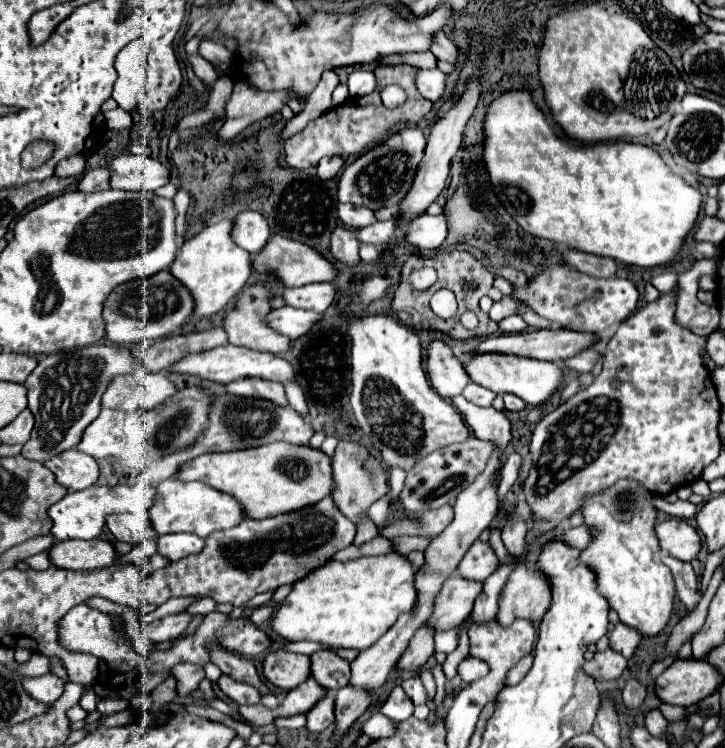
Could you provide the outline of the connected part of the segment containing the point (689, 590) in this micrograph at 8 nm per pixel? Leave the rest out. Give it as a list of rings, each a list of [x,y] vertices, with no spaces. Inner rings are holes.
[[[663,556],[663,564],[671,568],[673,580],[677,584],[677,596],[681,598],[681,602],[687,606],[689,612],[695,610],[695,606],[701,600],[701,592],[699,592],[697,576],[695,576],[691,564],[681,562],[677,558],[671,558],[671,556]]]

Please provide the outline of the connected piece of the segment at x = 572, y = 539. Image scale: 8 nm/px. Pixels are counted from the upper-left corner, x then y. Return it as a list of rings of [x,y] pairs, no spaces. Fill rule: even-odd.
[[[585,524],[579,528],[571,528],[563,534],[563,540],[575,548],[585,548],[585,544],[591,542],[591,528],[587,528]]]

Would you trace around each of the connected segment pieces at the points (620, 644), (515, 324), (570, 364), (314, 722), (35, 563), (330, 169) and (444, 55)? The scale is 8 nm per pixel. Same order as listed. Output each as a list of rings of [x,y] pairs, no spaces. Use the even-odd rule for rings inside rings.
[[[621,622],[615,626],[615,630],[609,634],[609,646],[615,650],[615,652],[619,652],[621,656],[625,656],[625,658],[631,658],[633,654],[635,654],[635,650],[637,650],[637,646],[639,646],[639,642],[641,642],[641,634],[635,630],[635,634],[633,634],[633,628],[625,628]]]
[[[513,314],[513,316],[503,318],[503,320],[499,322],[499,328],[501,328],[503,334],[515,334],[515,332],[523,332],[523,330],[527,328],[527,324],[525,324],[525,320],[523,320],[521,316]]]
[[[589,348],[589,350],[585,350],[585,352],[581,352],[581,354],[565,360],[563,364],[567,368],[571,368],[571,370],[575,370],[575,372],[581,374],[581,372],[591,372],[591,368],[595,366],[597,360],[599,360],[599,352],[593,350],[593,348]]]
[[[325,694],[311,712],[307,712],[307,730],[311,732],[323,732],[333,724],[333,708],[335,708],[335,698],[331,694]]]
[[[47,552],[29,556],[29,558],[25,560],[25,564],[27,564],[29,568],[33,568],[33,570],[45,570],[47,566],[51,566],[51,562],[49,562],[49,558],[47,558]]]
[[[339,156],[323,158],[323,160],[319,162],[319,166],[317,166],[317,176],[319,176],[321,180],[331,180],[331,178],[337,176],[337,172],[341,170],[341,166],[343,166],[343,158],[339,158]]]
[[[444,31],[435,33],[430,51],[438,60],[455,64],[458,55],[458,48]]]

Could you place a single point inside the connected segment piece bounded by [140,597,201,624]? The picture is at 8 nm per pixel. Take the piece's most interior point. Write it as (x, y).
(175, 605)

